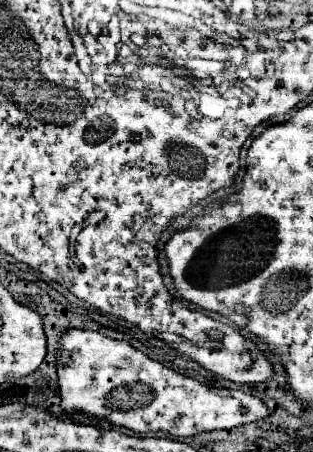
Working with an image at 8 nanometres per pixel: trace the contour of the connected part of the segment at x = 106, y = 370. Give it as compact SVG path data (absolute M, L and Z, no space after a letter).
M68 330L62 338L62 350L74 350L70 364L58 364L58 390L64 412L82 410L132 432L166 432L170 436L230 430L272 414L268 406L252 394L242 390L232 394L226 388L210 388L150 360L128 342L112 340L100 332Z

